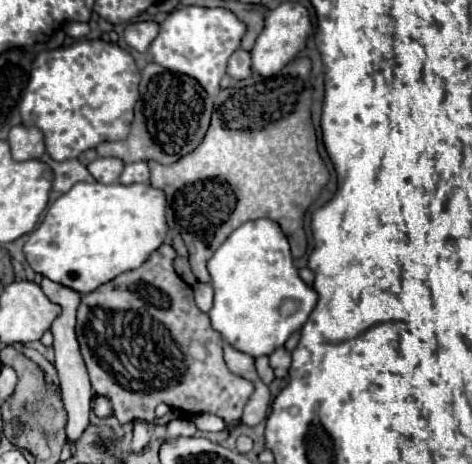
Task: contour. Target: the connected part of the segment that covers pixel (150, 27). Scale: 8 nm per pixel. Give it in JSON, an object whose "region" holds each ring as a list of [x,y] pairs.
{"region":[[[140,21],[140,23],[130,23],[126,29],[124,29],[124,41],[144,53],[148,49],[148,45],[154,41],[154,37],[158,35],[158,25],[154,21]]]}

